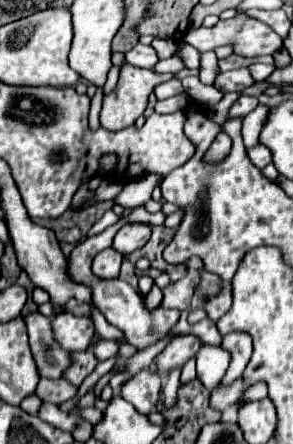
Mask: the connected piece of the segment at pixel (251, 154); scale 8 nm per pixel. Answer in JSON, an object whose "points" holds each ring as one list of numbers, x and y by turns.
{"points":[[254,145,254,147,246,149,246,153,248,153,248,159,250,159,254,165,260,165,260,169,266,167,266,165,272,161,272,153,270,153,264,145]]}

